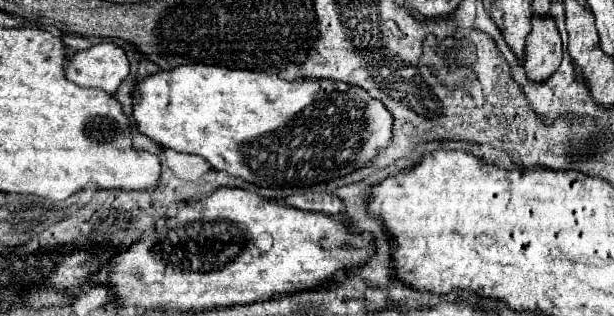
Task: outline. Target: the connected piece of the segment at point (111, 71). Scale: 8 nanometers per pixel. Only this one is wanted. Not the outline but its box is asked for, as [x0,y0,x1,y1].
[67,42,129,94]

